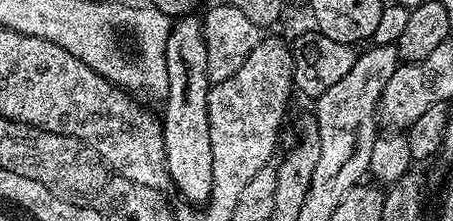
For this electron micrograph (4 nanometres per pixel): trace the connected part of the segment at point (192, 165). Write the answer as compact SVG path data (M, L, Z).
M198 16L179 18L170 27L168 48L166 49L166 118L161 119L162 135L164 136L164 152L166 153L166 167L170 179L174 182L175 191L190 204L205 204L210 200L212 188L212 144L210 143L210 129L208 128L208 112L206 101L211 88L208 68L208 48L204 44L202 35L202 19Z

